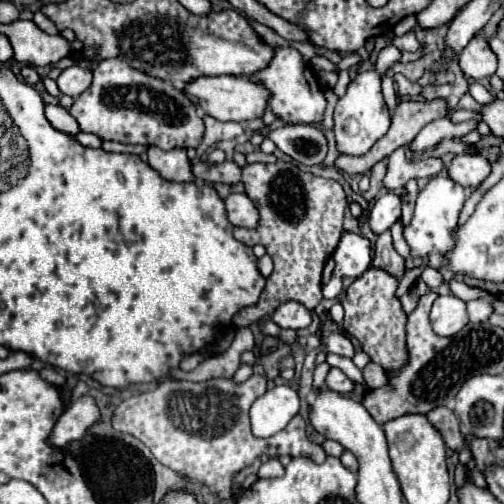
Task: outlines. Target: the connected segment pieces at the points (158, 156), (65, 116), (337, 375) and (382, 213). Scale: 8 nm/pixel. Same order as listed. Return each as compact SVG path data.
M149 147L147 149L147 163L167 181L177 181L177 183L185 183L185 181L195 181L193 173L191 173L191 163L187 159L185 149L171 149L171 151L163 151L159 147Z
M45 105L45 117L47 117L47 121L49 121L55 129L59 129L59 131L63 131L63 133L67 133L67 135L79 133L77 121L75 121L75 119L69 115L69 111L63 109L61 105Z
M333 367L333 369L329 371L329 375L327 375L327 387L333 389L333 391L337 391L337 393L343 393L343 395L345 395L345 393L353 395L355 383L353 383L341 369Z
M385 193L375 199L375 205L369 213L369 223L377 235L387 231L399 219L401 219L401 199L397 193Z

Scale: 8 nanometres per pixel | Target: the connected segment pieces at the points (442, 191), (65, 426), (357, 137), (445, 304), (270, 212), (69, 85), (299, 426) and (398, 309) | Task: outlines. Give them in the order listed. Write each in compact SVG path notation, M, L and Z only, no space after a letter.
M435 175L427 181L425 189L419 191L413 219L409 225L403 225L403 237L411 249L411 257L427 257L431 253L445 253L453 247L453 231L457 227L459 211L465 203L465 191L461 185L451 181L445 175Z
M81 397L67 411L63 411L63 415L57 419L57 423L49 435L49 445L61 449L69 441L81 439L85 435L85 431L97 419L99 419L97 403L91 397Z
M387 45L379 57L377 57L377 65L373 71L369 73L361 73L357 75L351 83L347 93L337 101L335 107L335 137L337 137L337 149L339 153L347 153L347 155L363 155L371 149L371 145L381 139L389 125L391 125L391 115L389 109L385 105L383 93L381 93L381 77L383 73L401 59L401 51L395 45Z
M453 295L437 297L431 309L431 325L433 331L441 337L451 337L459 333L467 325L467 309L465 303Z
M277 161L275 165L253 163L243 167L243 185L247 197L259 211L259 225L255 229L233 231L235 239L245 245L263 245L271 255L275 269L267 277L261 299L255 307L243 307L233 315L235 327L249 327L271 315L283 301L299 301L307 309L315 309L321 295L323 263L333 255L343 235L343 211L347 207L345 191L337 181L315 177L295 163Z
M73 65L73 67L67 67L59 75L57 85L59 85L61 93L71 95L71 97L77 97L85 89L89 89L91 81L93 81L93 71L89 69L89 65Z
M257 373L245 383L235 383L225 377L203 383L167 379L153 391L123 399L113 411L113 427L143 441L155 459L177 475L209 487L219 499L229 499L233 495L235 475L259 455L307 455L317 463L323 463L327 457L321 445L307 439L307 423L301 415L295 415L285 431L269 439L259 439L251 433L249 410L257 397L263 395L263 383L267 383L267 379Z
M369 267L359 279L355 279L349 285L345 293L345 303L341 303L345 309L343 327L361 341L363 351L369 355L369 359L381 365L391 375L395 375L409 361L409 351L405 343L407 313L403 311L401 301L395 297L397 287L399 287L397 277L377 267Z

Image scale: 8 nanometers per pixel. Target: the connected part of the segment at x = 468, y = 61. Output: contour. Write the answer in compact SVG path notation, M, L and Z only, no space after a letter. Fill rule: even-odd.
M478 33L469 45L459 53L461 71L471 79L485 79L491 77L497 69L497 57L489 49L490 36L485 37Z

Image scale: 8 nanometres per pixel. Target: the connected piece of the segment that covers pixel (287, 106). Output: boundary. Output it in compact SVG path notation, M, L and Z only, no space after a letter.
M277 47L275 57L269 63L269 67L255 73L253 77L271 91L269 109L273 113L277 113L283 121L287 121L287 123L321 123L323 121L323 111L327 105L323 89L319 87L319 83L315 83L315 87L311 85L311 81L317 81L317 79L311 73L307 75L307 65L303 63L297 49Z

